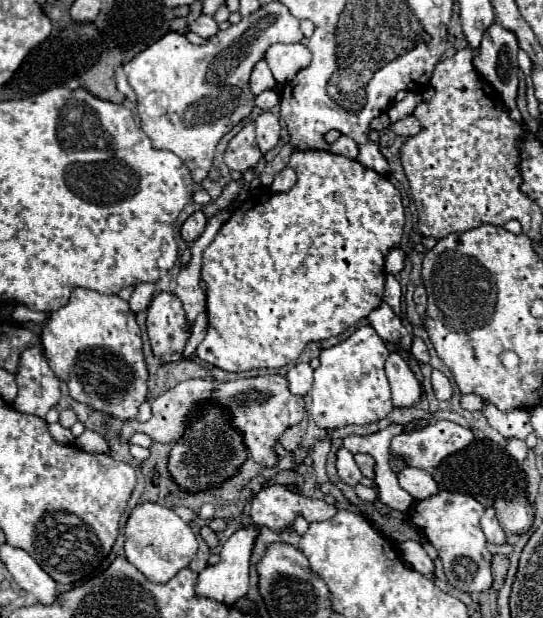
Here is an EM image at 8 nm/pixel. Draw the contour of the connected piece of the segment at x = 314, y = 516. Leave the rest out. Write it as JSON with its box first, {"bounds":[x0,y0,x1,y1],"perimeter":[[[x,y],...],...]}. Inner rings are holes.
{"bounds":[251,485,335,531],"perimeter":[[[271,485],[257,493],[251,503],[251,521],[265,525],[273,531],[283,531],[293,525],[297,513],[311,521],[327,521],[335,517],[335,505],[327,505],[321,499],[309,499],[289,491],[283,485]]]}

